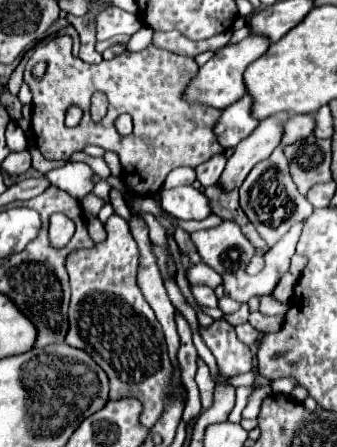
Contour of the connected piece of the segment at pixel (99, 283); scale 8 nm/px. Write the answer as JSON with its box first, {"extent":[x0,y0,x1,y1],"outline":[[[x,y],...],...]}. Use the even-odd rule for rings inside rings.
{"extent":[66,214,172,428],"outline":[[[112,214],[106,228],[106,240],[92,250],[78,250],[68,256],[72,300],[68,310],[70,330],[66,344],[80,348],[108,374],[110,398],[136,398],[142,404],[140,424],[150,428],[162,414],[162,398],[170,392],[172,364],[168,358],[162,326],[136,284],[138,246],[130,234],[128,222]]]}

